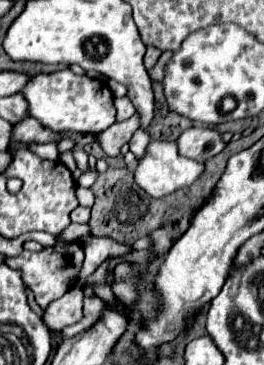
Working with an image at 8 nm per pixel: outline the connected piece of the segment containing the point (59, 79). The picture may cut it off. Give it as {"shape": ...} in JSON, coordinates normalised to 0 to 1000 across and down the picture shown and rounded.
{"shape":[[[231,189],[178,205],[133,205],[87,244],[110,277],[117,321],[148,326],[201,359],[292,359],[322,370],[375,370],[436,337],[443,299],[428,288],[428,255],[405,227],[345,216],[330,205],[277,205],[261,189]]]}

